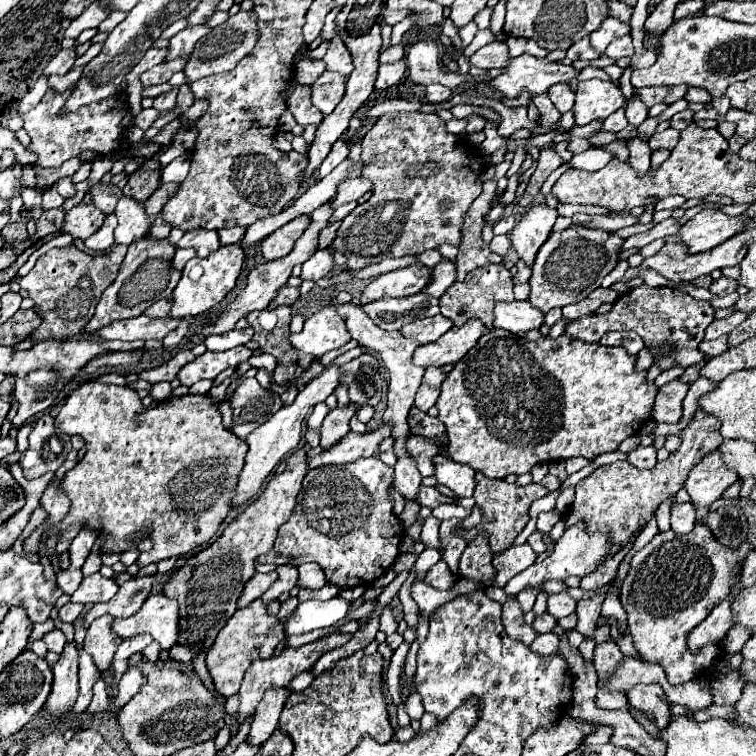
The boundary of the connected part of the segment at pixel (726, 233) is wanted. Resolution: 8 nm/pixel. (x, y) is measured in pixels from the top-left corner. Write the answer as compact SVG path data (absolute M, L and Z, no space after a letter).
M704 209L686 225L682 225L678 235L682 237L682 243L688 245L688 253L702 253L740 233L750 221L752 217L748 215L732 217L720 209Z

